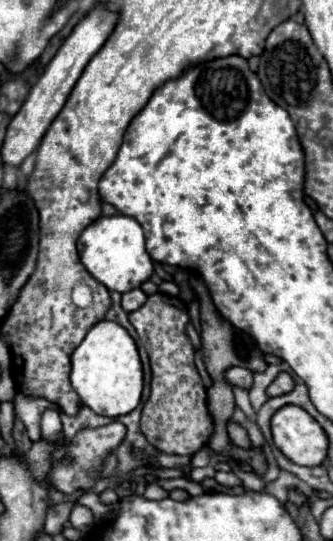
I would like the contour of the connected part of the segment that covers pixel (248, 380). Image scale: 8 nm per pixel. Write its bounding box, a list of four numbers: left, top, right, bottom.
[226,368,252,390]

